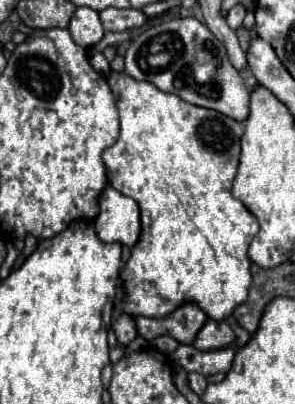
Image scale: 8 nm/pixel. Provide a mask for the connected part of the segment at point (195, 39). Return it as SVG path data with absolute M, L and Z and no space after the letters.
M176 17L154 21L144 27L130 43L126 55L126 73L140 81L150 81L166 93L174 93L188 103L216 109L236 121L248 117L250 93L240 73L228 63L224 45L194 17Z

